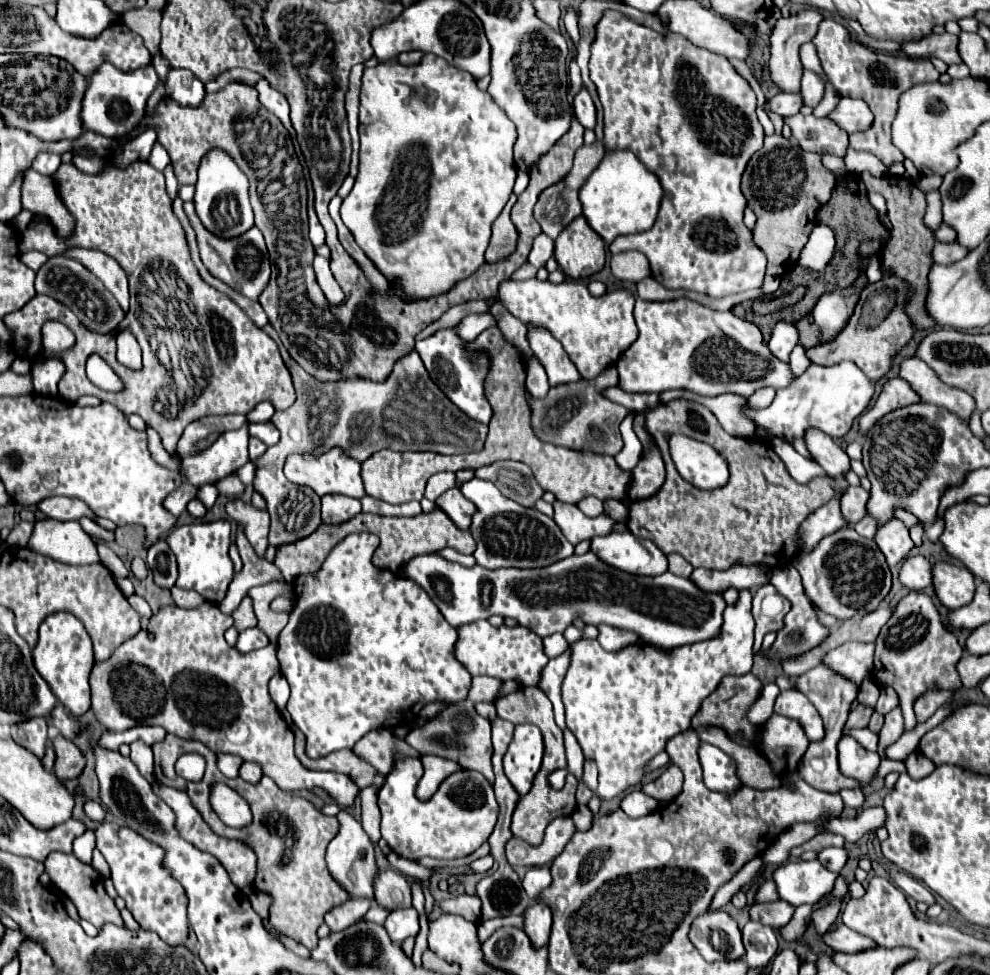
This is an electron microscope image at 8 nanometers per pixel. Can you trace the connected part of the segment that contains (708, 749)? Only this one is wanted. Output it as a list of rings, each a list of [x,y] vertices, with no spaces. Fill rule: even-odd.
[[[705,742],[699,744],[697,752],[699,764],[703,768],[703,780],[709,790],[735,792],[737,788],[741,788],[735,776],[735,764],[731,764],[731,758],[727,758],[727,754]]]

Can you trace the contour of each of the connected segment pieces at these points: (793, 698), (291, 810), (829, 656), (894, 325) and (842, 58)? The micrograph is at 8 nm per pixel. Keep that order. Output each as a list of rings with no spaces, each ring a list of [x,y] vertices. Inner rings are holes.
[[[797,690],[779,692],[775,700],[775,714],[797,720],[805,728],[805,734],[809,736],[809,740],[821,740],[825,734],[821,716],[817,714],[815,706],[807,700],[807,696],[803,696]]]
[[[167,734],[163,742],[153,746],[153,752],[155,752],[155,770],[163,778],[161,782],[175,790],[187,792],[189,800],[199,810],[201,818],[211,826],[211,830],[217,836],[241,840],[255,850],[255,856],[257,856],[255,890],[267,892],[273,898],[269,906],[271,924],[285,936],[313,950],[317,946],[317,928],[323,924],[323,916],[335,906],[341,906],[345,902],[343,890],[339,890],[339,886],[327,874],[327,866],[325,866],[325,848],[331,842],[331,838],[335,838],[335,834],[339,832],[337,818],[319,814],[307,800],[279,790],[275,782],[271,782],[267,776],[263,776],[263,780],[257,786],[247,784],[241,778],[227,782],[227,778],[217,768],[217,754],[207,750],[207,746],[203,746],[201,742],[191,742],[191,740],[183,740],[173,734]],[[187,752],[197,752],[205,756],[207,760],[207,770],[201,782],[183,780],[173,770],[175,760]],[[217,782],[225,782],[241,798],[249,802],[253,812],[253,824],[249,824],[247,828],[229,828],[223,822],[219,822],[219,816],[213,812],[209,804],[211,786]]]
[[[847,642],[847,644],[827,652],[823,656],[821,664],[835,670],[835,674],[839,674],[859,686],[863,682],[863,678],[871,672],[873,650],[875,650],[873,644]]]
[[[895,304],[893,310],[885,316],[885,320],[881,320],[875,328],[859,326],[859,316],[857,318],[853,316],[849,320],[849,324],[841,330],[841,334],[835,340],[809,348],[807,350],[807,358],[813,364],[819,364],[819,366],[831,366],[831,364],[843,362],[843,360],[851,360],[853,364],[857,364],[861,368],[861,372],[871,382],[877,382],[885,372],[889,372],[893,356],[911,340],[911,336],[913,336],[911,322],[909,322],[907,314],[903,314],[903,306]]]
[[[825,18],[819,24],[813,44],[817,48],[817,56],[821,60],[823,72],[827,80],[831,82],[831,86],[839,92],[839,96],[863,98],[875,116],[873,126],[869,130],[859,132],[859,134],[849,134],[851,148],[875,154],[885,166],[903,162],[903,154],[891,144],[891,122],[895,118],[897,102],[899,102],[899,96],[911,86],[937,80],[939,72],[935,70],[935,66],[929,60],[913,60],[913,58],[877,52],[867,46],[861,46],[859,42],[851,40],[849,30],[835,18]]]

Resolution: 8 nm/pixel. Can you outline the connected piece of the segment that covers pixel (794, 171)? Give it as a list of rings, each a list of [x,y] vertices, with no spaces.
[[[777,134],[767,136],[763,148],[751,156],[741,178],[741,190],[747,206],[757,216],[753,242],[767,256],[767,274],[783,276],[797,264],[799,254],[805,248],[811,230],[815,228],[817,210],[831,198],[833,188],[835,180],[829,172],[827,190],[827,170],[823,168],[819,154],[805,152],[795,142]]]

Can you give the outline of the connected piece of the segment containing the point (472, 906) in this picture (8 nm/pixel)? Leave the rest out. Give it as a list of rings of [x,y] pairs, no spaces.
[[[461,894],[457,898],[445,898],[439,902],[439,908],[445,914],[459,914],[471,922],[479,920],[479,910],[481,910],[481,902],[477,896],[469,896],[469,894]]]

